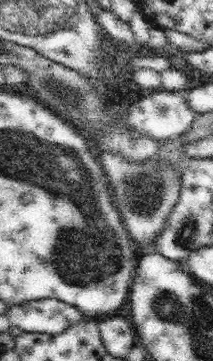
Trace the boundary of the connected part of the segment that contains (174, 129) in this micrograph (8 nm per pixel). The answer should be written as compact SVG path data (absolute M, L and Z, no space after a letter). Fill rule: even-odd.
M160 89L130 105L127 127L165 143L188 131L195 116L184 93Z

